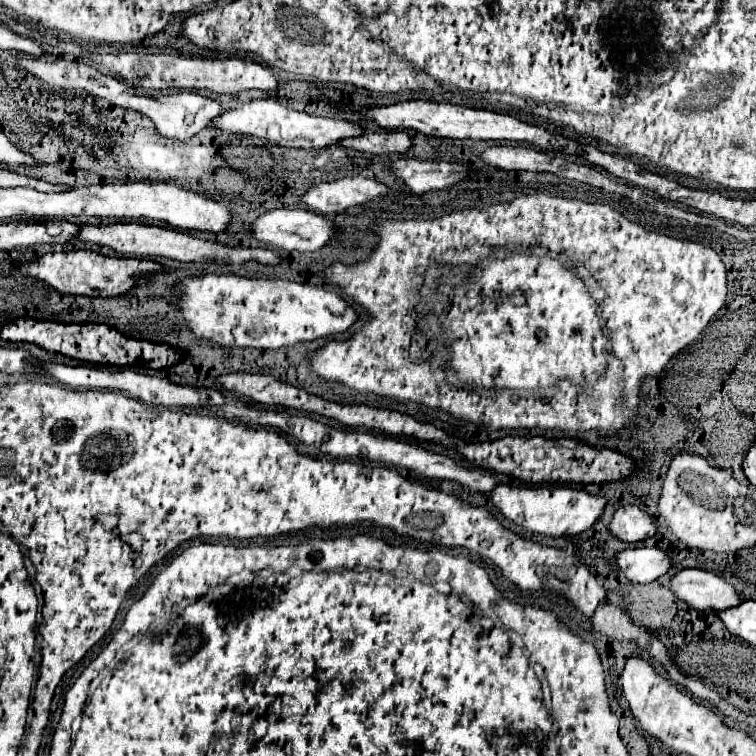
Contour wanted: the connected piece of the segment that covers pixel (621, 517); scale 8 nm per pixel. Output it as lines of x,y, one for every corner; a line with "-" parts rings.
630,504
626,508
616,510
616,514
612,518
612,524
610,524
610,530
620,540
636,544
636,542
652,538
658,528
656,528
654,520
644,510

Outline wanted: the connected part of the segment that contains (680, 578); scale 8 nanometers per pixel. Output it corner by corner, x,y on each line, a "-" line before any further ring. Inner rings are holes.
688,568
672,578
674,594
696,610
726,610
742,604
746,598
714,572

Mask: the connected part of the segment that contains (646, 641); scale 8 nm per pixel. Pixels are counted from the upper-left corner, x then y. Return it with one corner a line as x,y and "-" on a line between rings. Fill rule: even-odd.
602,602
594,612
594,630
614,640
634,640
644,648
648,648
656,640
656,636
646,626
634,622
630,614
610,602

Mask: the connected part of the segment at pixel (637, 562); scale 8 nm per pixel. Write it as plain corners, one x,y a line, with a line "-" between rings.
626,548
618,552
616,564
622,570
622,574
632,582
654,582
656,578
664,576
674,560
668,552
662,552
660,548

